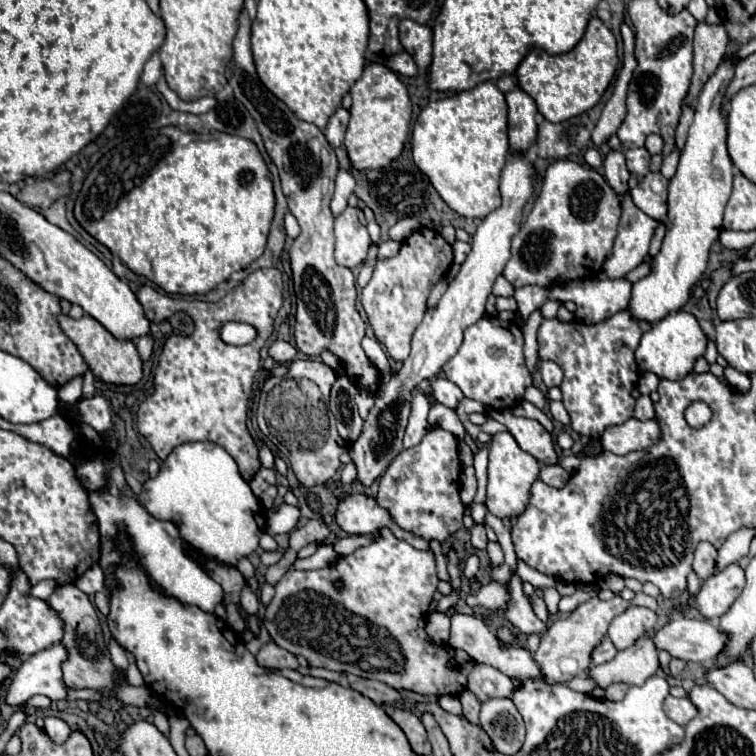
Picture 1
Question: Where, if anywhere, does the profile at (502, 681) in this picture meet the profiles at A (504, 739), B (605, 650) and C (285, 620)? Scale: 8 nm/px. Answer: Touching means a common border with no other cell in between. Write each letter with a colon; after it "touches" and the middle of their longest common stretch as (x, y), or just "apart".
A: touches (496, 698)
B: apart
C: touches (467, 674)

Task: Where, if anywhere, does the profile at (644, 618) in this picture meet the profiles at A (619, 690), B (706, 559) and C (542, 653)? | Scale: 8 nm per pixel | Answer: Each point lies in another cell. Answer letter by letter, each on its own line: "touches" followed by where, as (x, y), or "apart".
A: apart
B: apart
C: touches (625, 610)

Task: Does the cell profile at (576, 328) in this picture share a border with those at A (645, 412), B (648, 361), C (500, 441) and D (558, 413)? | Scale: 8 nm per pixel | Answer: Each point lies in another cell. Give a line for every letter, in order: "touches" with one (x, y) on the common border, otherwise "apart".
A: touches (633, 408)
B: touches (638, 346)
C: apart
D: touches (566, 412)

